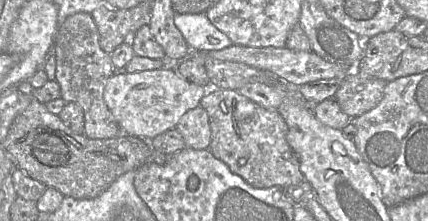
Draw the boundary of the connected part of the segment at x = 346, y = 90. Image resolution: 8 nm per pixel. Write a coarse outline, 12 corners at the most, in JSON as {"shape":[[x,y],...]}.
{"shape":[[348,72],[335,100],[352,119],[383,98],[385,80]]}

